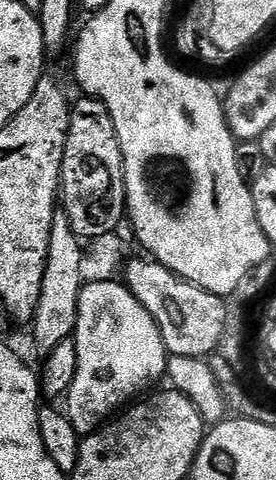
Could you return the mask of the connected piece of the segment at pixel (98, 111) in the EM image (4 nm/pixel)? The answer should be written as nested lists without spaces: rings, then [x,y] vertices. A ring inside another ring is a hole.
[[[81,97],[78,103],[76,100],[72,104],[69,112],[69,132],[65,138],[59,199],[63,204],[63,214],[71,221],[71,229],[82,241],[116,232],[119,221],[126,218],[125,170],[121,146],[115,133],[115,121],[111,121],[111,113],[105,108],[105,104],[95,98]]]

